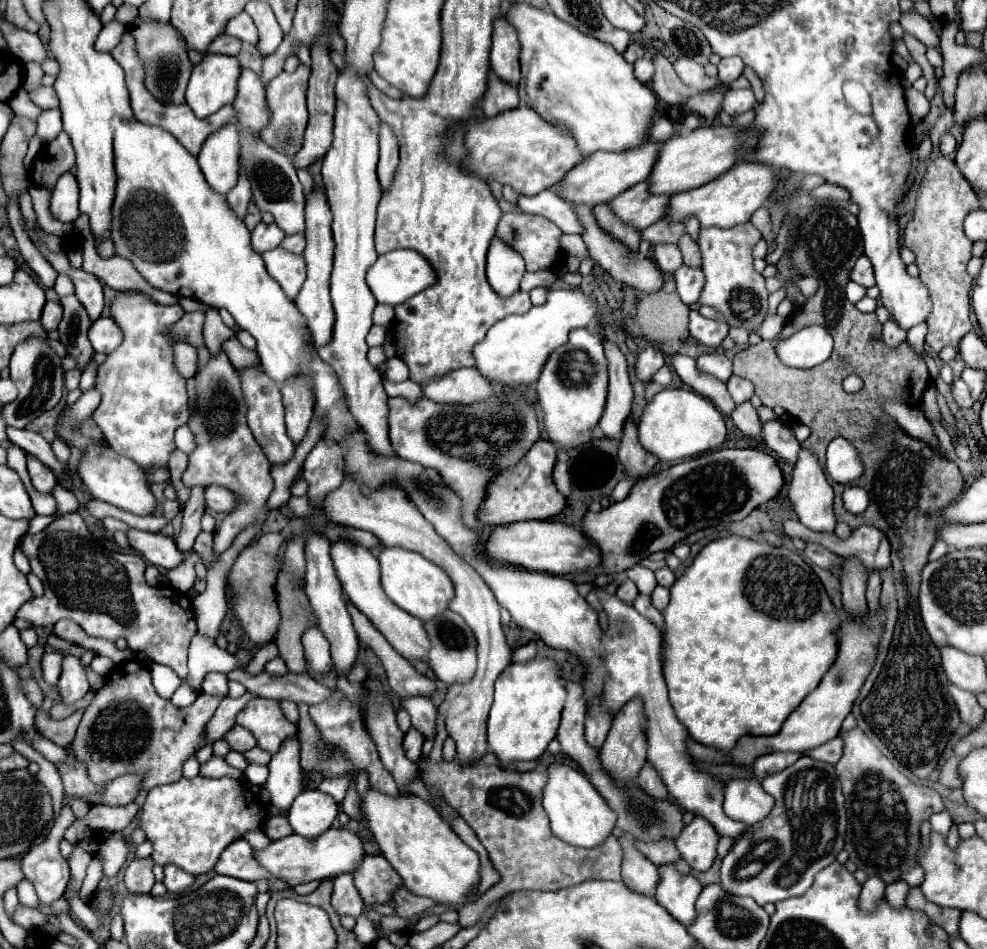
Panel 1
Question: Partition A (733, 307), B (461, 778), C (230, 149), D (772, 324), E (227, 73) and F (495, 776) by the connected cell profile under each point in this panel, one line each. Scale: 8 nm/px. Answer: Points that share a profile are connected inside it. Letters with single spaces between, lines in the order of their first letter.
A
B F
C
D
E

